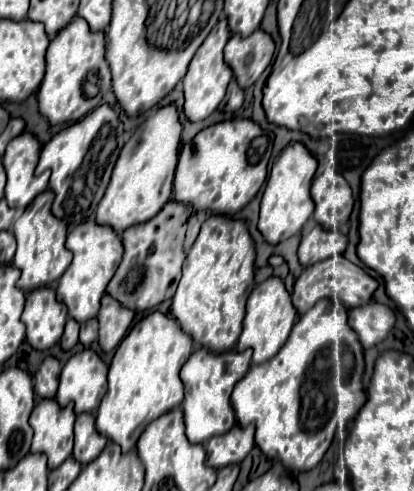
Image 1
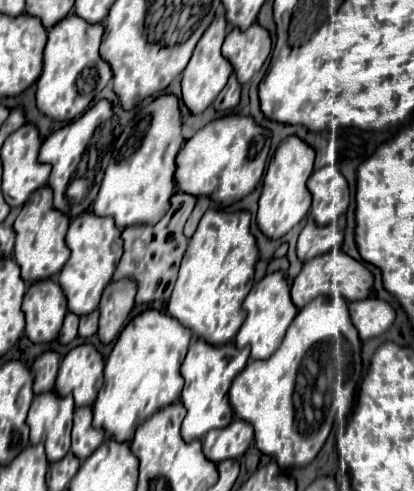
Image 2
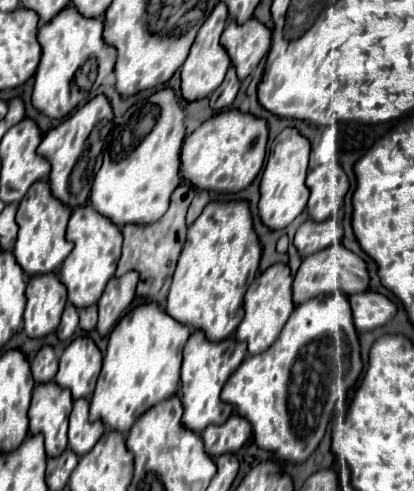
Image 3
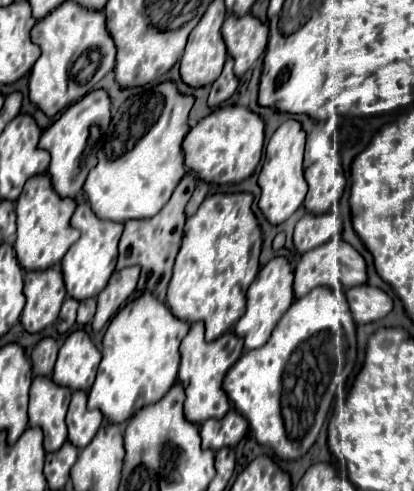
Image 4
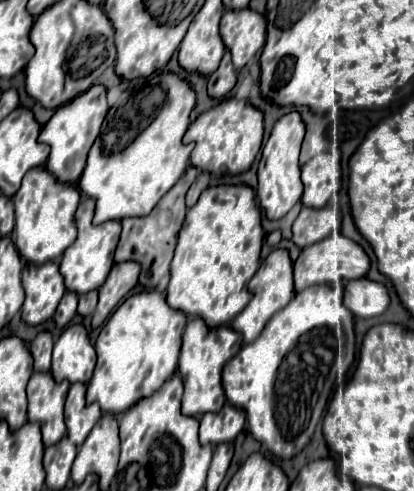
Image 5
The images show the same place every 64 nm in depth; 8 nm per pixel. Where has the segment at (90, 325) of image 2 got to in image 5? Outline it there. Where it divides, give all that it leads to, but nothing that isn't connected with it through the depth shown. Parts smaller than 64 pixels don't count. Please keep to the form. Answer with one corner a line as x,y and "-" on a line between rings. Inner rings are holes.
96,290
80,296
78,314
80,314
80,316
90,316
90,314
94,312
94,308
96,308
96,302
98,302
98,292
96,292

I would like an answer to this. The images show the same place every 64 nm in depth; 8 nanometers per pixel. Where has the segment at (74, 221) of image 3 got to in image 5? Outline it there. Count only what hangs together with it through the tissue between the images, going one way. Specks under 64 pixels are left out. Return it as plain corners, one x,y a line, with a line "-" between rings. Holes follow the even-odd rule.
82,196
80,206
74,214
78,238
72,246
66,248
66,252
60,260
60,272
64,276
64,284
70,292
76,292
78,296
82,296
90,290
98,290
106,282
106,276
108,276
110,268
114,266
114,250
116,250
118,236
122,230
120,222
116,222
116,220
108,220
104,224
94,224
92,216
94,216
94,200
88,196

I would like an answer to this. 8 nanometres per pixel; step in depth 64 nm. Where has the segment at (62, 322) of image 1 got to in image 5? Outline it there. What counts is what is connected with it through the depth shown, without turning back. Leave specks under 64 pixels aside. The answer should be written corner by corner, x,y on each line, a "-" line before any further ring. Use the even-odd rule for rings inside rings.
56,262
42,266
28,264
22,272
22,286
26,290
26,300
20,314
28,326
38,326
50,320
66,292

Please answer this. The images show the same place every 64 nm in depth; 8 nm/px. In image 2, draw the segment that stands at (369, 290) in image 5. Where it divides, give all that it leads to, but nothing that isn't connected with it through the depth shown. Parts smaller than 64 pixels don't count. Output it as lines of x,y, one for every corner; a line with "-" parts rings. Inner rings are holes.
378,298
350,302
348,308
350,308
352,324
356,326
362,342
384,334
392,326
394,316
396,316
394,308
388,302
378,300

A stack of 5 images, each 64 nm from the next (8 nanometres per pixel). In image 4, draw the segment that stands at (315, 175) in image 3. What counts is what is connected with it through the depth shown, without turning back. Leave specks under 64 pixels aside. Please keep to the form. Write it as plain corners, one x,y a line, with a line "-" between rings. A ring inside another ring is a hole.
316,162
306,168
308,196
304,200
304,208
310,214
326,214
334,202
338,202
346,190
346,178
340,164
334,162

